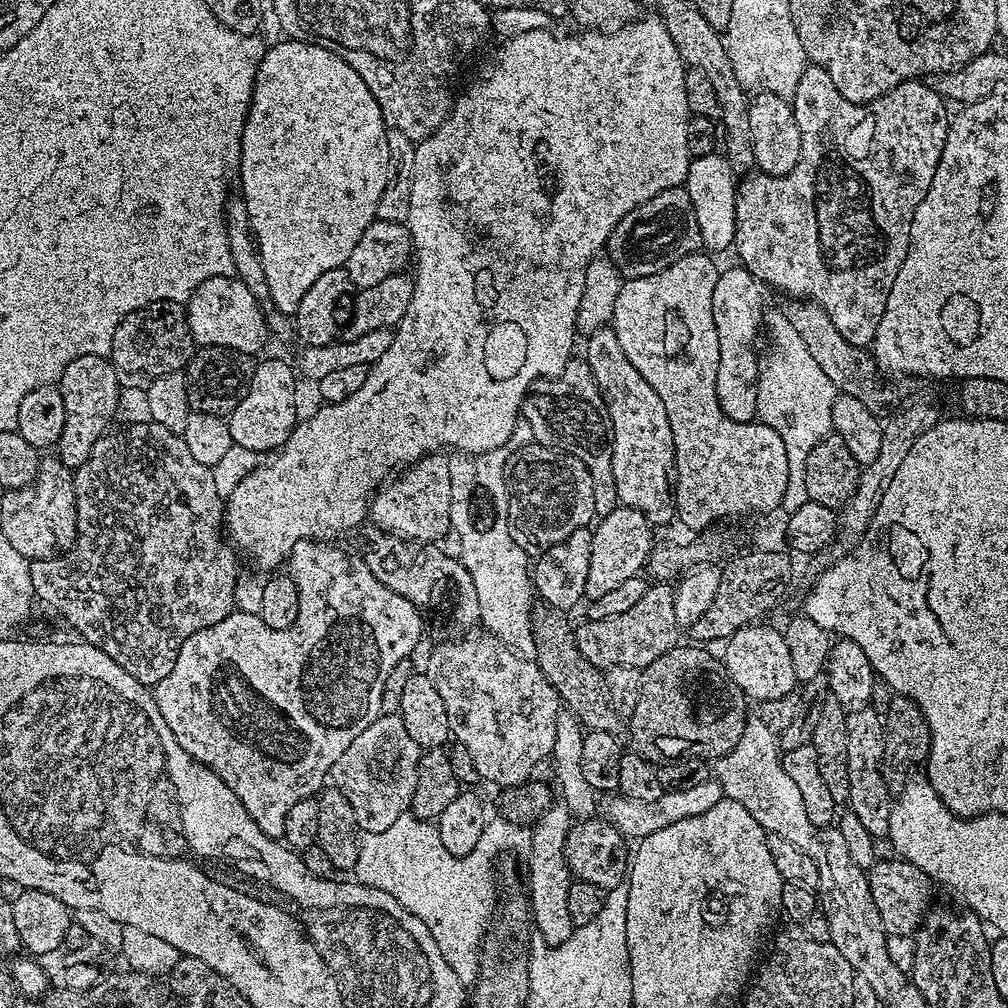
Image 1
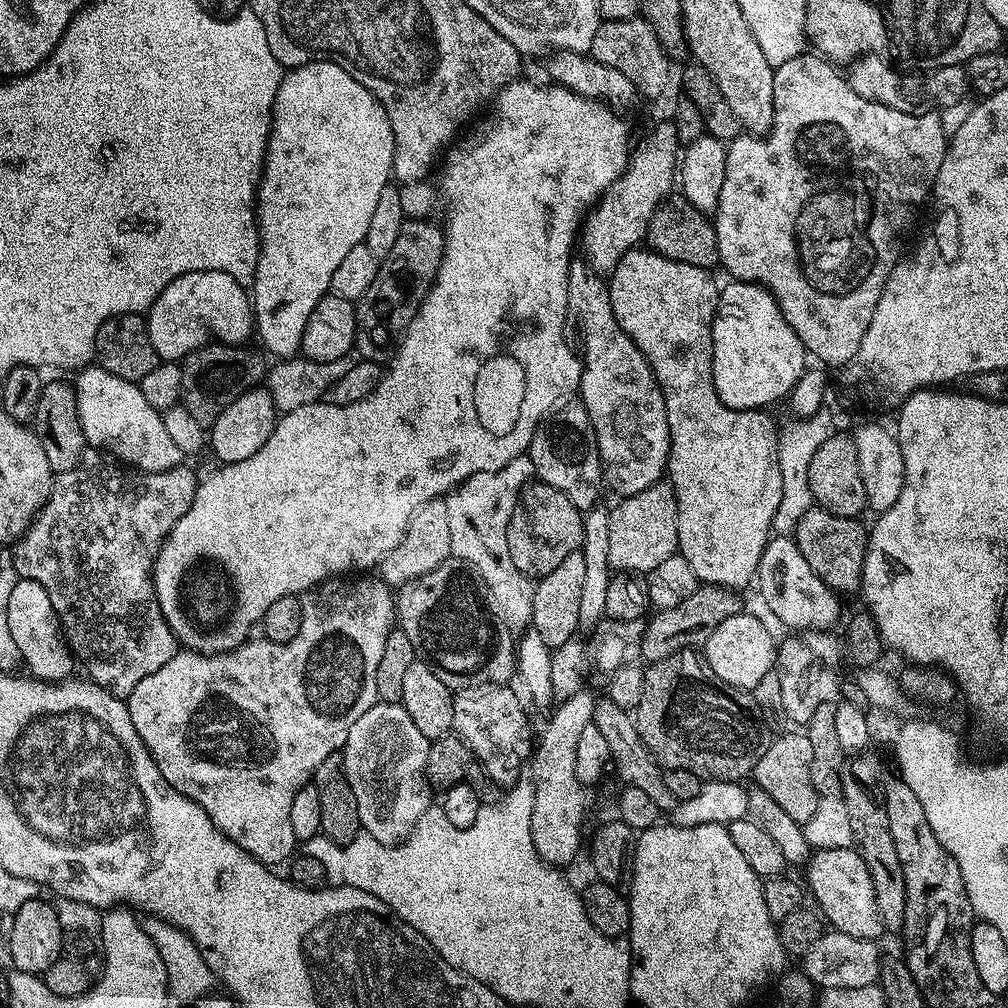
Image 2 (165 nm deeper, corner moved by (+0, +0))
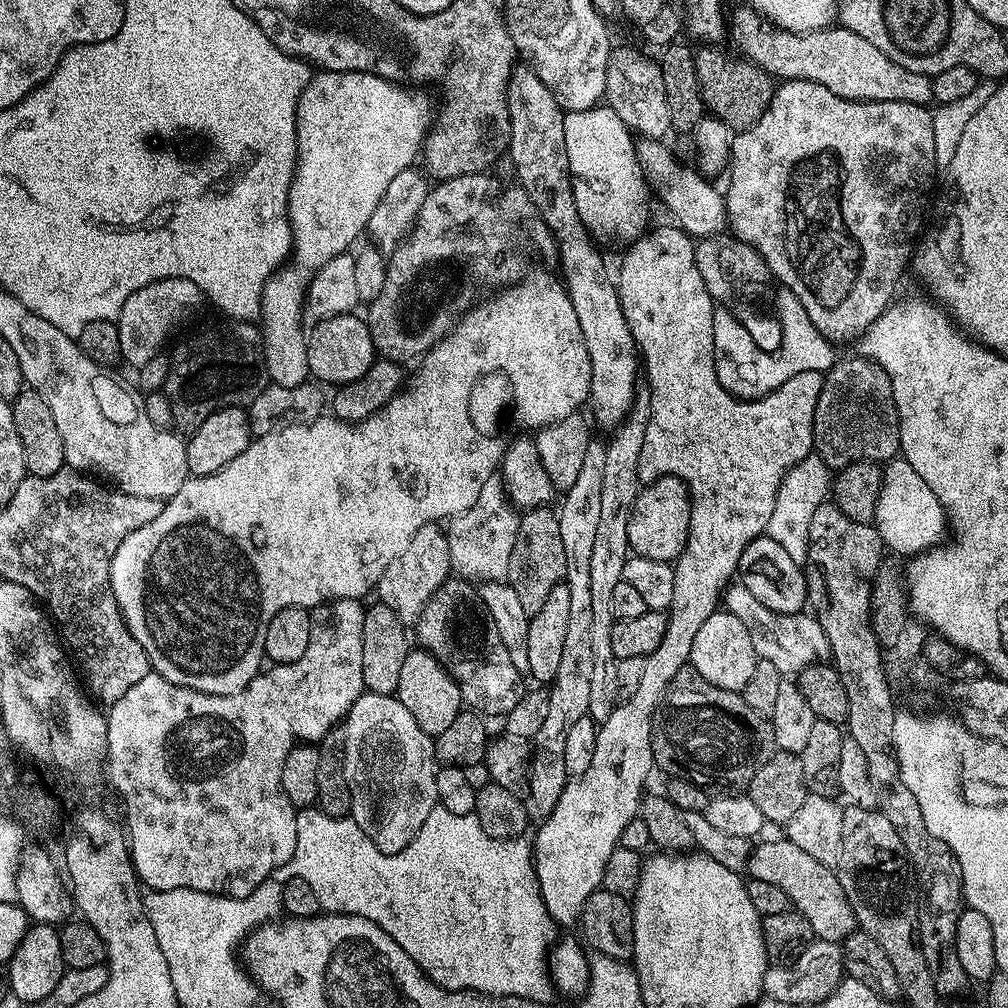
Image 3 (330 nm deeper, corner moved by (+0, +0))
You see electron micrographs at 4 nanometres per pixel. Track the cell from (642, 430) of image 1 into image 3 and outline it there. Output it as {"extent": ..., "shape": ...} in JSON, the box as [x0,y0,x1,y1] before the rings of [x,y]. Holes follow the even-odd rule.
{"extent":[507,66,642,430],"shape":[[[531,66],[513,68],[508,83],[508,109],[512,137],[507,155],[512,156],[518,184],[525,188],[530,202],[552,231],[556,240],[554,248],[556,252],[560,251],[560,268],[564,271],[562,283],[568,290],[570,302],[574,302],[578,322],[585,328],[586,350],[592,359],[591,419],[596,419],[604,428],[616,430],[627,419],[636,401],[636,371],[641,371],[642,364],[638,359],[636,340],[622,314],[617,285],[613,277],[612,280],[608,277],[604,256],[599,252],[601,249],[578,214],[570,162],[566,158],[565,109],[560,107],[560,101]]]}

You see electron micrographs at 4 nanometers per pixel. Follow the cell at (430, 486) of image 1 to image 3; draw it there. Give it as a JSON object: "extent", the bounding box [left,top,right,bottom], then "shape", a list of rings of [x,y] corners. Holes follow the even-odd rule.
{"extent":[378,523,452,626],"shape":[[[439,523],[427,524],[410,538],[410,546],[382,574],[378,585],[379,603],[390,606],[394,614],[406,626],[415,625],[416,619],[422,614],[426,602],[450,579],[452,563],[450,562],[450,546],[448,545],[448,533]]]}

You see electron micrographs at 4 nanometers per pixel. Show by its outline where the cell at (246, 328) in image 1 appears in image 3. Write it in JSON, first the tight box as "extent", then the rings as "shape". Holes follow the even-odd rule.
{"extent":[118,277,204,366],"shape":[[[172,277],[148,283],[126,298],[118,317],[118,338],[123,363],[139,366],[150,362],[150,358],[161,355],[168,335],[183,322],[200,304],[204,295],[193,280]]]}

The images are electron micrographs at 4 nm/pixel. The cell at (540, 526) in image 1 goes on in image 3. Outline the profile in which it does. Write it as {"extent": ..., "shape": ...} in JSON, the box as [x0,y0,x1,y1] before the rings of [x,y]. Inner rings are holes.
{"extent":[506,506,568,618],"shape":[[[548,506],[529,507],[520,516],[520,529],[514,542],[514,550],[510,554],[510,566],[506,583],[518,594],[522,607],[531,618],[542,610],[542,605],[550,595],[554,586],[565,583],[568,567],[566,566],[566,546],[562,546],[562,530],[560,518]]]}

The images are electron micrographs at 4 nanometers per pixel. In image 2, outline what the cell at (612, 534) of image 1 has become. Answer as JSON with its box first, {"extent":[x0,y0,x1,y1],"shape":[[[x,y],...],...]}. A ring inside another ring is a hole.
{"extent":[608,482,678,574],"shape":[[[661,482],[646,486],[646,490],[633,496],[625,496],[619,503],[608,513],[612,568],[633,574],[652,572],[658,562],[666,562],[678,548],[678,510],[674,490],[671,484]]]}

